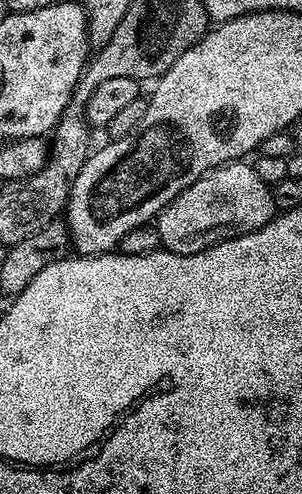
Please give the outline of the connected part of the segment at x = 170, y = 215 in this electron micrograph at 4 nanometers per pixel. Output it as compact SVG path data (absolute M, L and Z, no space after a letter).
M237 161L234 163L224 163L216 167L213 171L207 171L194 185L182 189L170 205L166 205L160 210L159 215L154 220L154 226L158 229L160 246L163 250L173 251L179 255L189 255L190 253L202 253L214 245L218 245L227 239L237 239L246 233L254 233L262 229L278 214L278 208L272 196L272 187L258 177L255 166L248 161Z

